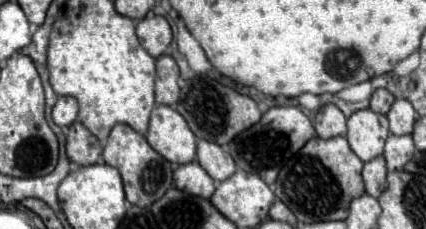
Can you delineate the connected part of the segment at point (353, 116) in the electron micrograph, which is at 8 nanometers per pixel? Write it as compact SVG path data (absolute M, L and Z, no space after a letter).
M371 96L367 100L361 100L361 102L367 102L367 108L361 108L361 110L355 110L355 112L353 112L355 102L345 102L345 104L351 104L351 114L345 116L347 118L345 137L349 146L351 146L351 150L363 162L369 162L375 156L381 156L383 144L389 136L387 116L371 112L369 108L370 98Z

